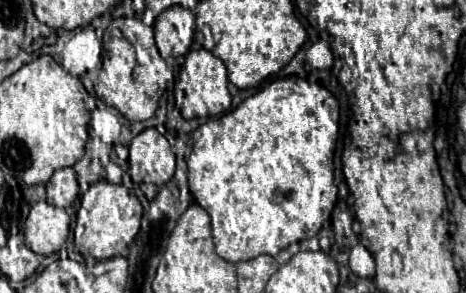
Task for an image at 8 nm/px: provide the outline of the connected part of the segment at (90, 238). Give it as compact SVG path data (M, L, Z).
M98 180L82 196L82 206L76 214L75 245L79 247L84 258L92 257L96 260L114 258L122 254L138 234L142 215L142 204L126 186L116 186L106 180Z

